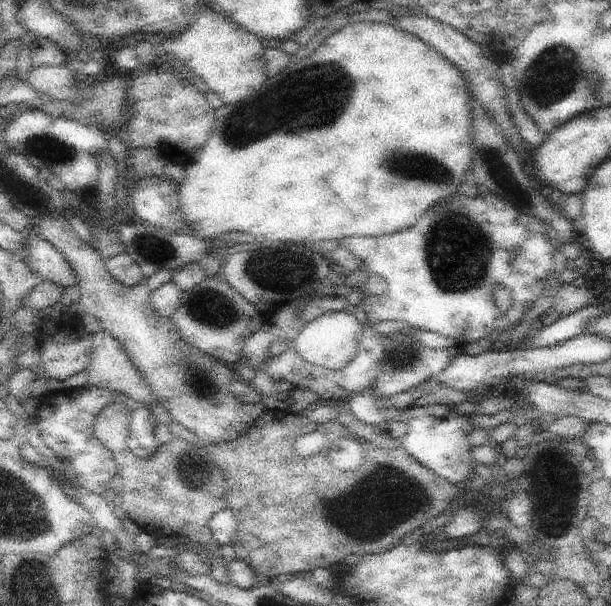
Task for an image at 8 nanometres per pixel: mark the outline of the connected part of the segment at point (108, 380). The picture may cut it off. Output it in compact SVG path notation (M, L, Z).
M103 329L92 334L92 349L90 350L87 374L89 374L87 382L89 387L114 390L149 406L153 403L159 403L152 393L151 387L131 362L131 357L127 351L119 344L118 340L115 340L111 334L106 333Z

